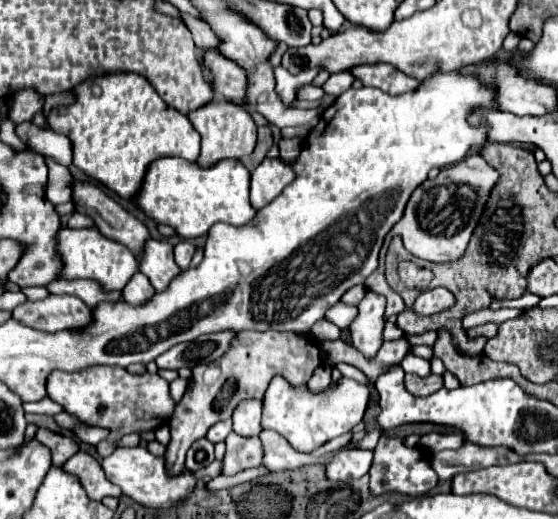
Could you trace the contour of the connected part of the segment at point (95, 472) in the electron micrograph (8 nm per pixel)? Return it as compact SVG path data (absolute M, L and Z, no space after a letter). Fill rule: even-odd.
M84 451L72 455L62 469L70 475L76 475L86 495L94 501L102 501L104 497L122 497L122 491L114 487L110 481L106 481L106 477L102 475L100 463Z

